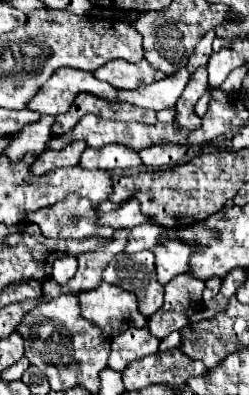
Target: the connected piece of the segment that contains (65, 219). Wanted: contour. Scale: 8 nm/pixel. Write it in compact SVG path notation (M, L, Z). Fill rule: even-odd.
M69 194L66 199L40 211L26 213L24 219L36 223L42 235L50 239L110 239L114 233L114 229L100 227L96 223L96 212L91 201L76 194Z

